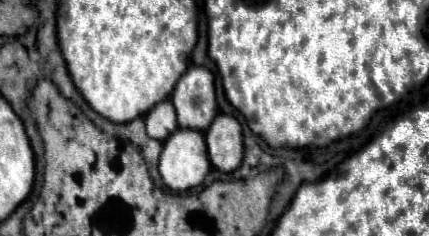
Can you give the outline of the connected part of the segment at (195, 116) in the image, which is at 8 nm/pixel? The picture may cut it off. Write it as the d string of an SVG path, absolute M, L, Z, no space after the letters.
M190 65L174 87L172 103L178 109L178 125L182 129L206 131L216 117L212 73L206 67Z

